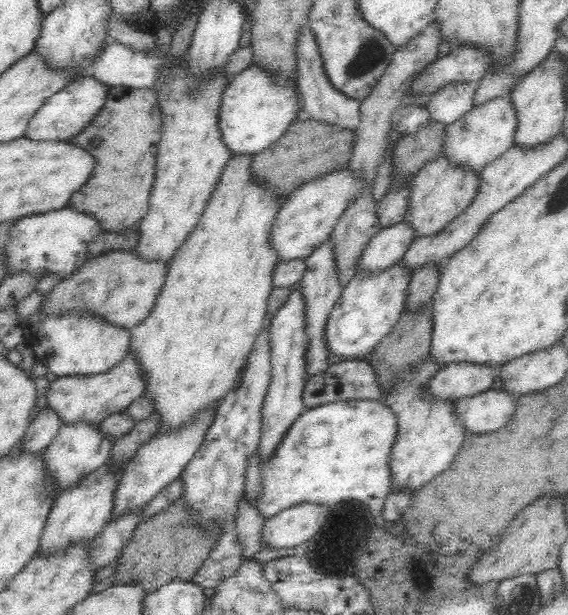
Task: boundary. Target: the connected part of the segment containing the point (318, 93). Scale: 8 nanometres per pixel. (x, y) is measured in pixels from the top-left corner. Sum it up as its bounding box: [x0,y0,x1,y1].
[295,23,361,129]

